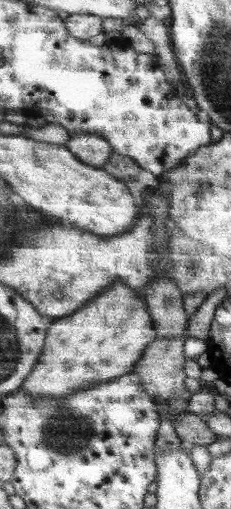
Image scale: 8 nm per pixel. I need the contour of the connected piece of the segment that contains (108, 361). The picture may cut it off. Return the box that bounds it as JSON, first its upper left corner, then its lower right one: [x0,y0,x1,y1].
[22,282,157,400]

